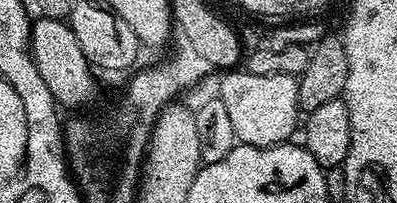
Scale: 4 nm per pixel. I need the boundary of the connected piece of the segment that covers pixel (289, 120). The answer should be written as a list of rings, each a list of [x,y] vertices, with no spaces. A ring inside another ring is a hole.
[[[230,70],[221,77],[217,95],[224,102],[236,130],[244,144],[270,148],[291,139],[294,127],[300,124],[298,81],[288,74],[252,74],[245,70]],[[223,79],[223,80],[222,80]],[[299,116],[299,120],[298,120]]]

